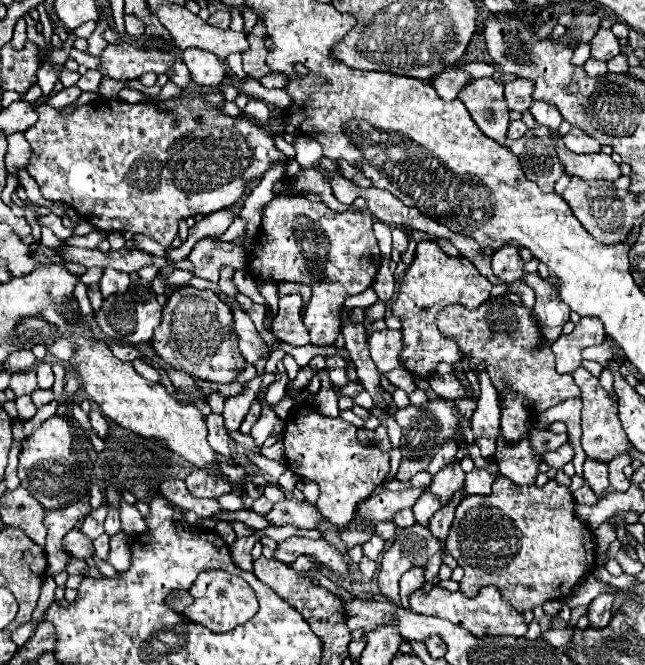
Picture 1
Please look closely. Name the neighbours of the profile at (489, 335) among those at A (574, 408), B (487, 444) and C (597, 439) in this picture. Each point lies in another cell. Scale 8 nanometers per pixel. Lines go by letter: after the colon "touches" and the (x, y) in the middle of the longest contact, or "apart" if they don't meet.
A: touches (555, 405)
B: touches (490, 381)
C: touches (577, 385)

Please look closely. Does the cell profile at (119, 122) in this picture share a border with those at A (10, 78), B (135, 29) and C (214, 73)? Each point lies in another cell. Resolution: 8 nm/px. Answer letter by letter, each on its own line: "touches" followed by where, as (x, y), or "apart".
A: apart
B: apart
C: touches (204, 87)

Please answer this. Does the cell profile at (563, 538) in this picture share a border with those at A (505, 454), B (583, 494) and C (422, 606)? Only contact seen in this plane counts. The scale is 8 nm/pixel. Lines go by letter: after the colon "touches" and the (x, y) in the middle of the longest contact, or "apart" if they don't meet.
A: touches (514, 482)
B: touches (573, 497)
C: touches (499, 594)

